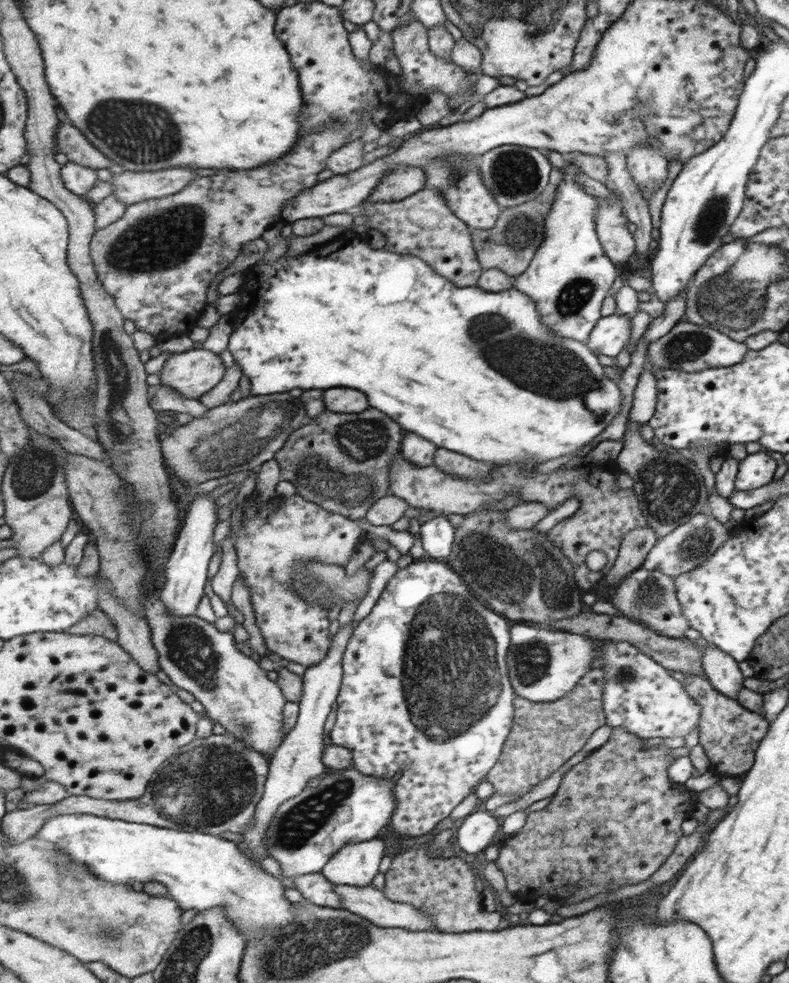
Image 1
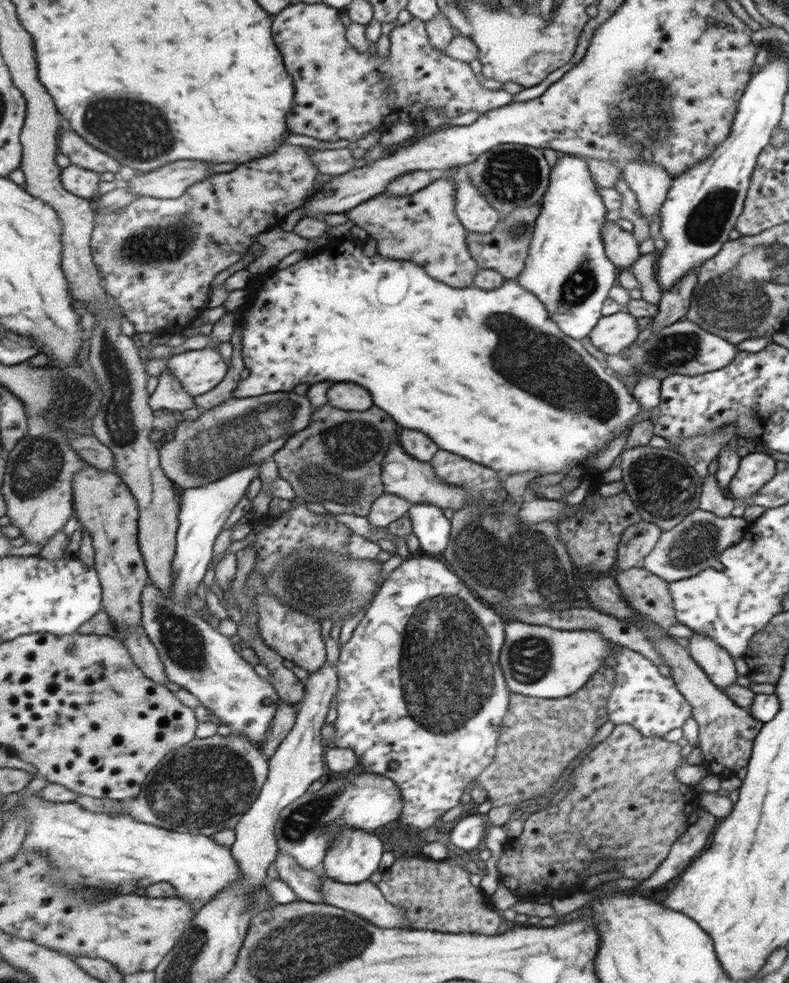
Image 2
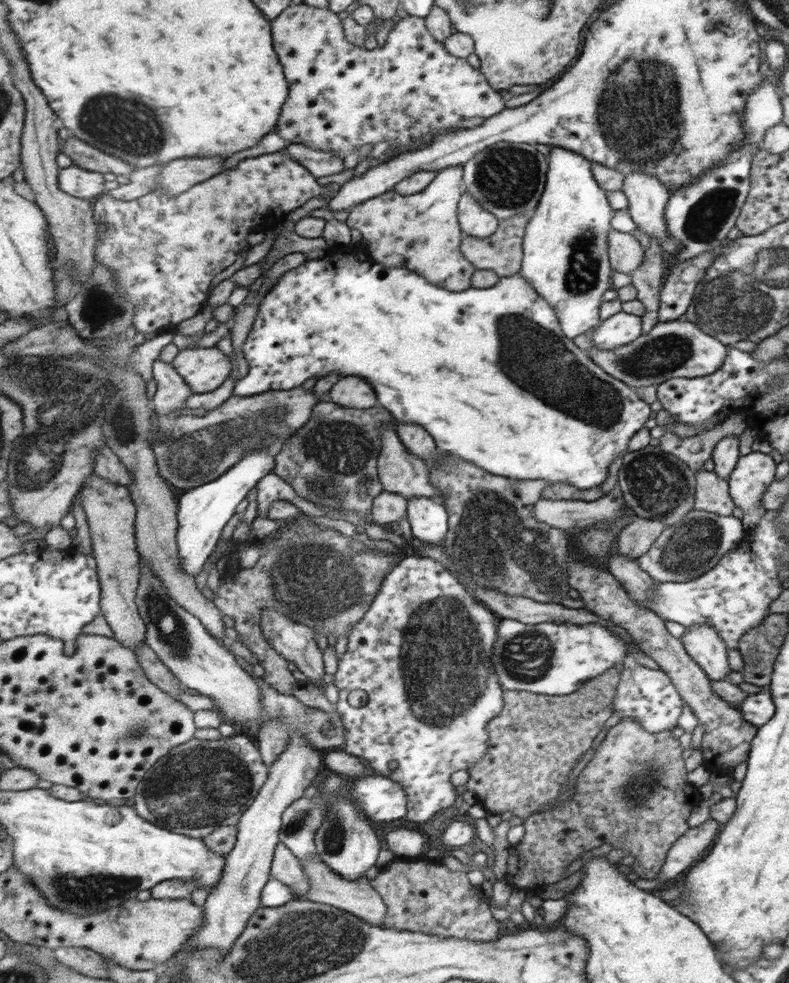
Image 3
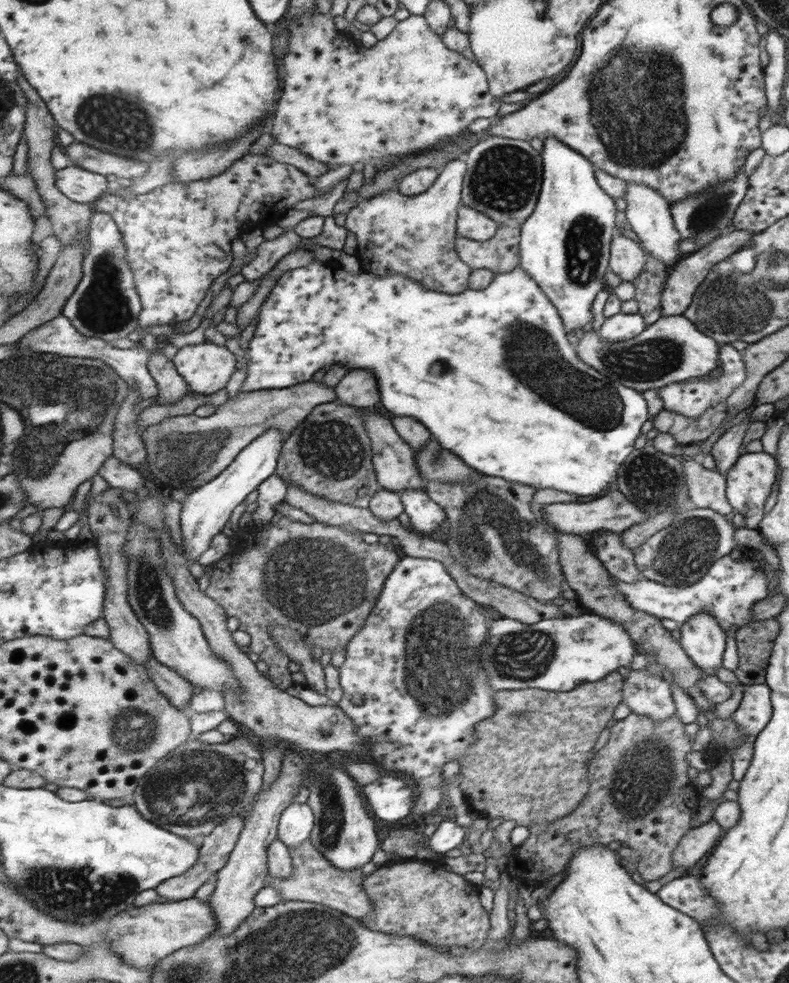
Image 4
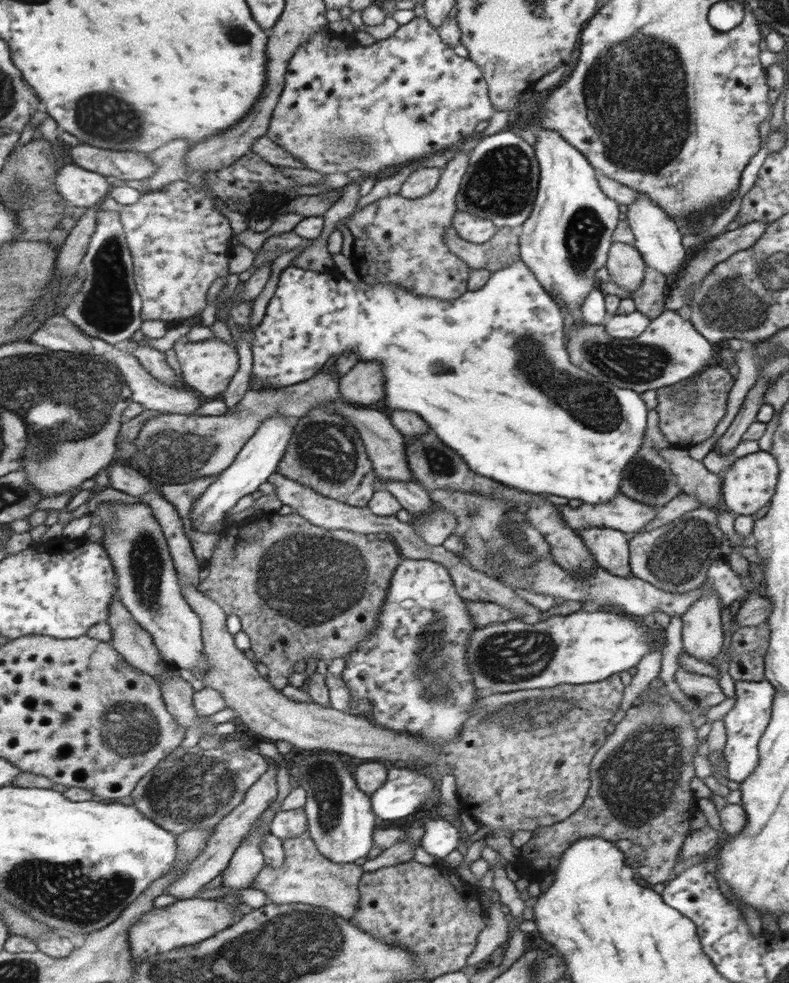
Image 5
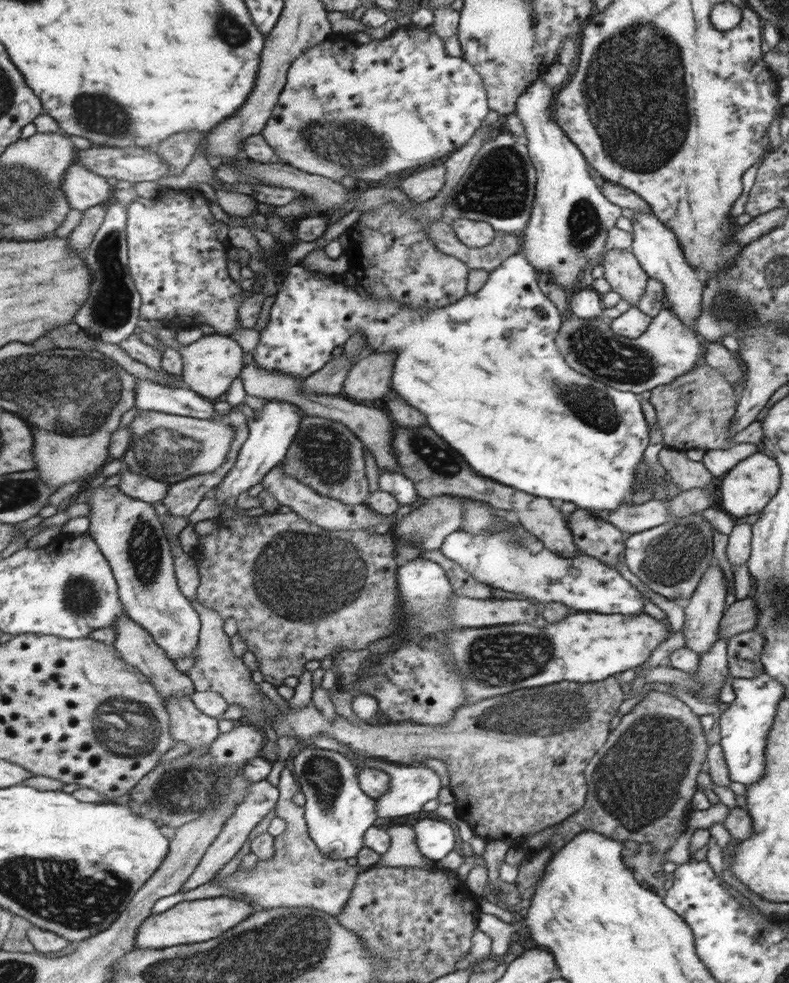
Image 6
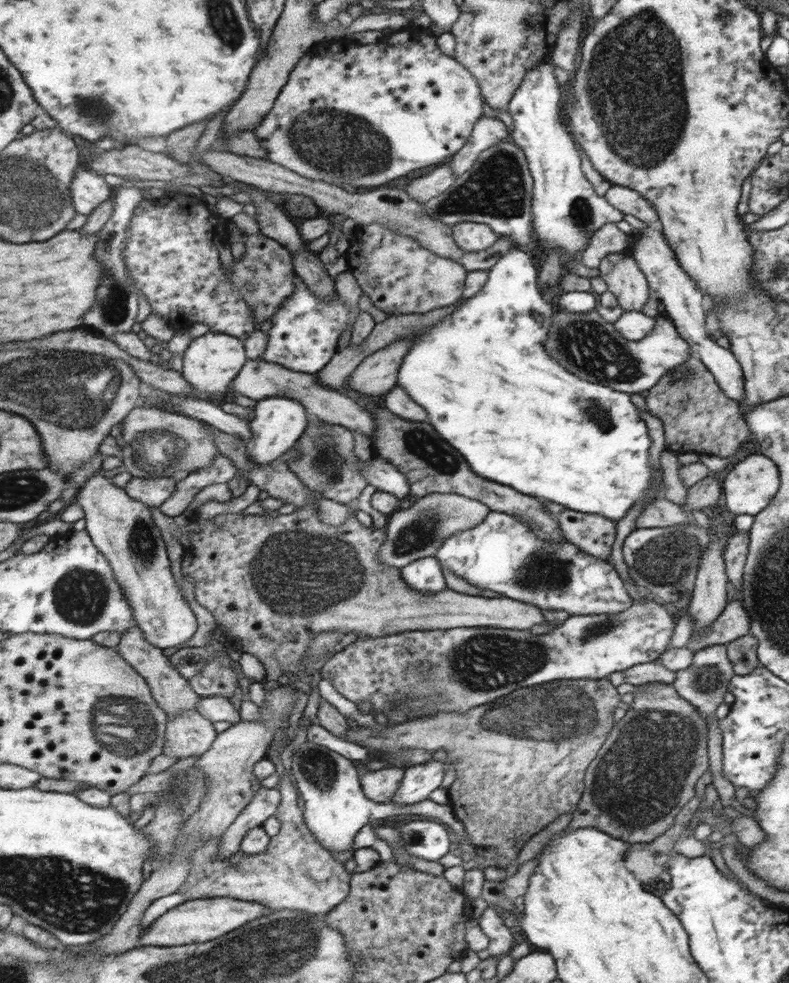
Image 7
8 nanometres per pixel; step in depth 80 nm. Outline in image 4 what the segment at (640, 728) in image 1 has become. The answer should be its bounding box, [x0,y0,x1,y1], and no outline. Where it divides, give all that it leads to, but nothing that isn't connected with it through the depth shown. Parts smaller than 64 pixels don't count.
[623,670,675,721]

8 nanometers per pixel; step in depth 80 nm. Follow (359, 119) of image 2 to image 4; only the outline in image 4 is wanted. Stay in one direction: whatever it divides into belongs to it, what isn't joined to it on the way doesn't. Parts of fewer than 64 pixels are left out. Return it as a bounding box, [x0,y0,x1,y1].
[272,11,499,169]

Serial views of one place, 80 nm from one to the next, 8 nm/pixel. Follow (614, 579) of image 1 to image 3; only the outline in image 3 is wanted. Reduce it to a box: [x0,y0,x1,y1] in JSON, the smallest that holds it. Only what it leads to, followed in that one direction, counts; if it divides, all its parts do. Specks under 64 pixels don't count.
[615,518,665,560]

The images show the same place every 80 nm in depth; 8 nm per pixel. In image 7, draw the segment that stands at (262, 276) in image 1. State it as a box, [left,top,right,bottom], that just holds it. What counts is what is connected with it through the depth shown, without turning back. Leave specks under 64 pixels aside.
[263,247,664,522]

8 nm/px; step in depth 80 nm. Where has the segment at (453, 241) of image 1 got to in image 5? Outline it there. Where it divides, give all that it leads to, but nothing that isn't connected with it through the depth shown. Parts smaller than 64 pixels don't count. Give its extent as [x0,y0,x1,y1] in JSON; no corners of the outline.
[346,152,471,301]

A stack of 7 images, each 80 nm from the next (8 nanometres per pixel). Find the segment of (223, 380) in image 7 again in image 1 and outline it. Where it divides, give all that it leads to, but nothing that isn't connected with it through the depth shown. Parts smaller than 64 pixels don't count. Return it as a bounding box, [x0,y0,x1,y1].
[157,348,225,400]

